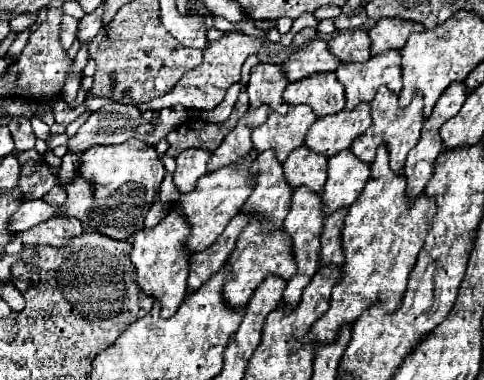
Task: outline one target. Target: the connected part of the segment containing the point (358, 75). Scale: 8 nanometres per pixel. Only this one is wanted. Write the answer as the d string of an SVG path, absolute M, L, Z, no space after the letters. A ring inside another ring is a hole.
M390 49L390 53L374 55L364 63L350 63L350 65L342 63L336 69L336 77L346 89L346 109L354 109L362 101L372 101L380 85L388 85L390 91L400 93L402 89L402 51Z

